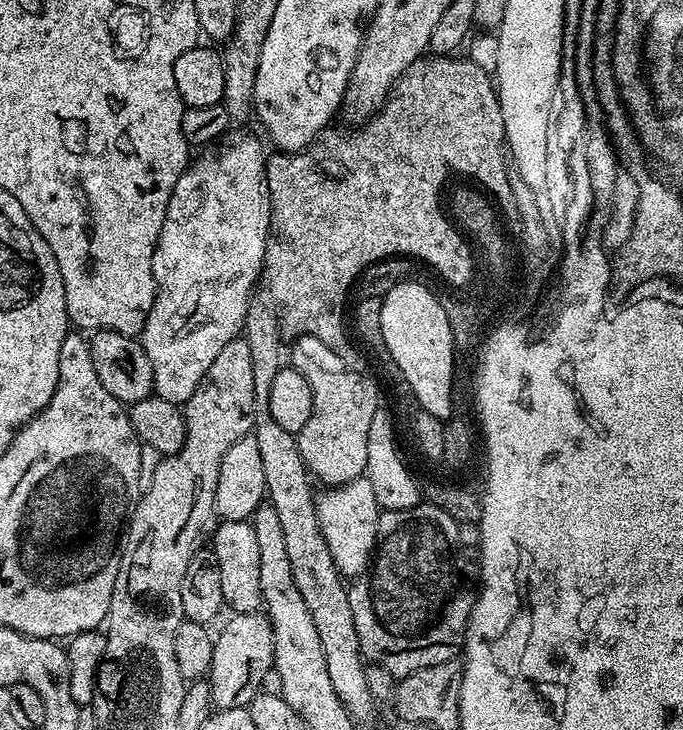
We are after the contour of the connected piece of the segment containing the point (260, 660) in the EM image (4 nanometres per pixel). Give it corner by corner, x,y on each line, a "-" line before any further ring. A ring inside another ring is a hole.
254,611
229,617
224,629
215,633
214,658
206,677
213,705
217,709
247,706
263,689
266,674
273,671
276,662
272,623
268,621
267,615

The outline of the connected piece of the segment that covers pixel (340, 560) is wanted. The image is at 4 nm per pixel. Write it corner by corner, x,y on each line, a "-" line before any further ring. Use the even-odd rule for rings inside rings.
363,475
323,490
324,493
315,497
322,538
326,538
330,558
334,558
341,576
355,578
367,569
376,546
376,523
382,509
374,498
374,486
370,486
367,475

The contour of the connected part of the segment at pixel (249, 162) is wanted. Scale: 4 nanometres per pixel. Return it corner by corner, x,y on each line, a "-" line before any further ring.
240,136
237,140
232,140
221,152
216,152
213,156
204,156
200,161
189,163
184,169
178,182
174,182
174,190
170,194
170,202
166,206
166,218
162,222
162,230
156,239
156,249
152,255
152,273
156,283
156,297
154,306
150,306
148,317
144,323
144,328
138,337
141,346
146,352
146,358
150,360
152,367
152,387
155,395
166,398
166,402
174,402
183,405
198,390
198,382
210,370
210,365
214,363
214,358
222,351
222,346
226,342
237,339
244,331
244,319
248,313
248,306
253,299
252,287
257,287
264,270
264,255
266,254
266,242
268,241
268,231
270,230
270,190
268,189
268,179
266,170
268,169
268,156
264,152
265,141
259,140
256,136

